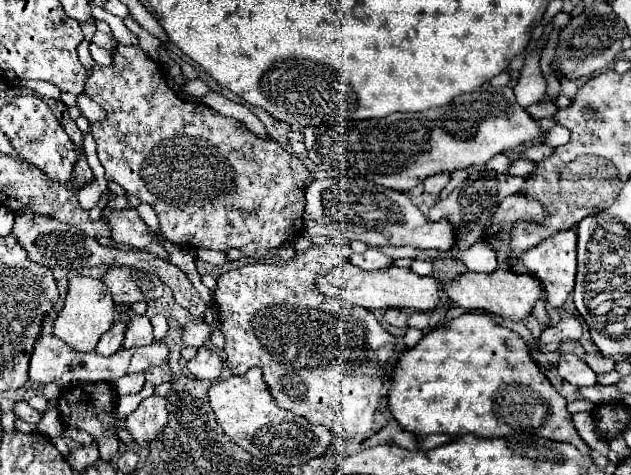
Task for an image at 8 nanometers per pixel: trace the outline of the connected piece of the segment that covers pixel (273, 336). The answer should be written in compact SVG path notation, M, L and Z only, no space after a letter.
M323 244L323 246L311 246L305 252L297 252L289 262L283 264L267 264L267 262L253 262L241 268L233 268L225 274L221 274L217 278L217 288L213 290L213 302L215 302L215 310L219 312L219 328L225 336L225 360L227 366L233 374L243 374L247 372L251 366L259 366L263 370L263 380L269 388L269 392L273 394L273 398L277 400L277 406L281 406L283 410L291 410L297 416L307 418L313 424L321 424L325 428L329 428L331 432L335 432L337 436L355 436L355 434L365 434L373 428L373 418L377 412L377 404L379 404L379 394L387 392L387 388L391 386L391 370L393 370L393 354L395 354L395 338L377 322L375 314L371 310L353 306L351 302L345 300L335 300L335 298L327 298L321 292L315 290L315 280L323 274L327 274L331 268L345 264L349 260L349 248L343 246L335 246L335 244Z

